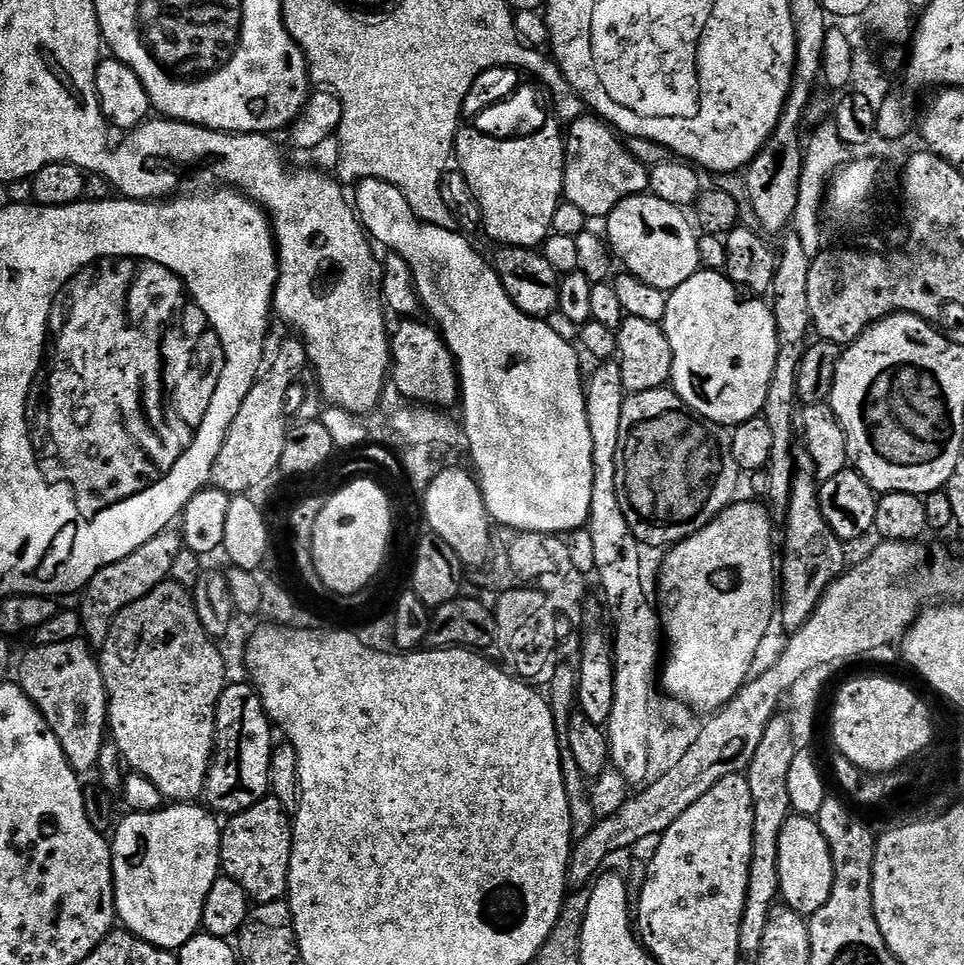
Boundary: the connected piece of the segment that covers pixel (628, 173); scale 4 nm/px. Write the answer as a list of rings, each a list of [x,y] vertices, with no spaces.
[[[595,114],[579,116],[571,125],[564,146],[564,194],[563,199],[582,210],[585,216],[608,217],[618,205],[631,196],[643,196],[649,191],[648,174],[650,169],[642,166],[638,158],[628,149],[627,143],[620,144],[621,137]]]

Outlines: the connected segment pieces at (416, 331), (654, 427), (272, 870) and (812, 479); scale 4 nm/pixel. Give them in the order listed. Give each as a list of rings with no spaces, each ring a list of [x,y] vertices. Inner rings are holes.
[[[404,318],[390,336],[392,367],[390,380],[405,396],[405,401],[434,409],[452,410],[460,399],[460,376],[456,373],[456,360],[443,336],[431,323],[419,324],[419,319]]]
[[[671,387],[634,392],[625,399],[617,450],[617,496],[641,545],[667,550],[698,534],[734,503],[740,479],[729,429],[696,415]]]
[[[271,794],[223,825],[220,833],[220,867],[223,875],[242,886],[253,905],[284,900],[288,895],[292,825],[290,814],[282,802]]]
[[[800,450],[795,453],[795,458],[792,497],[786,509],[788,525],[784,528],[784,556],[782,552],[782,563],[778,568],[778,620],[789,630],[800,629],[808,621],[828,587],[846,571],[846,544],[834,534],[834,530],[830,530],[830,522],[826,522],[820,505],[820,484],[810,454]]]

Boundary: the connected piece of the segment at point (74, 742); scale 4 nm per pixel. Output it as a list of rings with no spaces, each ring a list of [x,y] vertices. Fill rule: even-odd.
[[[83,639],[70,642],[58,642],[50,646],[33,647],[33,652],[24,656],[20,664],[20,689],[34,702],[34,706],[44,715],[44,721],[54,730],[70,766],[77,774],[85,774],[97,767],[102,754],[102,746],[109,735],[108,727],[108,691],[100,673],[100,662],[97,653]]]

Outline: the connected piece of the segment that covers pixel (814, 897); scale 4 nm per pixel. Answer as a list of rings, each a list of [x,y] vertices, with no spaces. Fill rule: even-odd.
[[[793,814],[786,826],[782,826],[782,838],[778,838],[778,878],[780,900],[799,916],[810,918],[826,902],[830,902],[830,890],[834,890],[834,862],[830,846],[819,824],[810,816]]]

